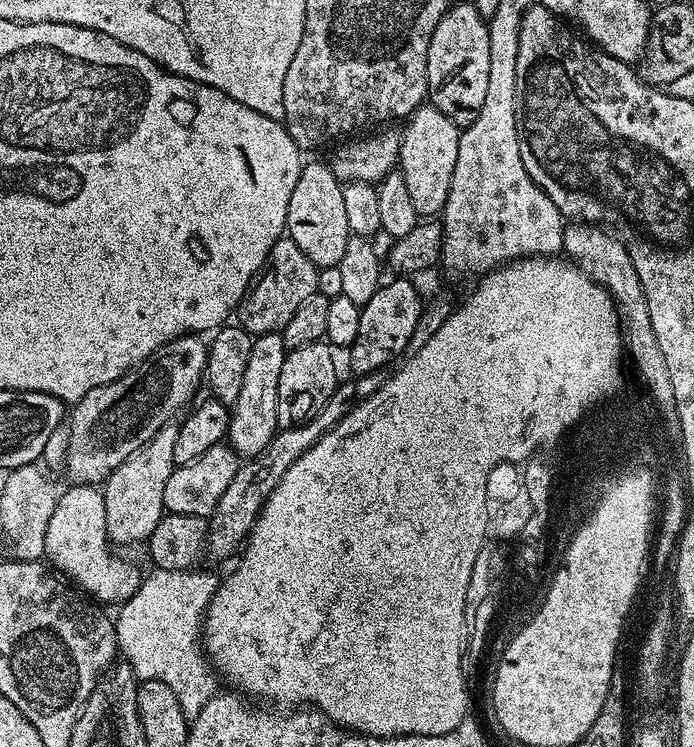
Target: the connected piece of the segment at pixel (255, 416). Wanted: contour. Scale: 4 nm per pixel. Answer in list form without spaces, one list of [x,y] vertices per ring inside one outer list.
[[[267,332],[253,339],[250,359],[246,361],[246,374],[242,378],[242,390],[230,405],[232,417],[226,437],[227,443],[241,458],[255,458],[270,443],[278,429],[278,378],[282,374],[282,362],[289,349],[284,347],[284,337],[279,332]]]

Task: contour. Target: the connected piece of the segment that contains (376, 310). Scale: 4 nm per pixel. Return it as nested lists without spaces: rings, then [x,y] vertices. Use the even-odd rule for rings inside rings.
[[[396,278],[381,283],[380,289],[362,305],[358,322],[358,338],[354,338],[352,347],[347,349],[346,356],[352,363],[353,373],[378,372],[387,369],[392,359],[400,358],[406,350],[410,336],[418,326],[419,316],[425,308],[425,301],[420,301],[420,292],[411,284],[411,279]]]

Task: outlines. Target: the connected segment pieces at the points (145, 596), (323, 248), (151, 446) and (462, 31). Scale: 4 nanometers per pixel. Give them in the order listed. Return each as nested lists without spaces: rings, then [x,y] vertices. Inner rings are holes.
[[[153,567],[152,573],[141,579],[140,585],[132,597],[119,605],[120,613],[114,616],[117,642],[123,659],[132,667],[132,673],[137,681],[157,680],[164,682],[174,695],[182,708],[182,714],[191,722],[202,714],[202,706],[210,702],[210,698],[218,691],[218,673],[212,667],[209,659],[204,654],[202,647],[202,629],[204,627],[204,612],[212,601],[216,592],[217,577],[212,577],[208,572],[201,570],[162,570]]]
[[[305,163],[300,169],[298,182],[294,182],[294,194],[290,194],[290,206],[286,210],[286,236],[298,242],[302,254],[306,254],[306,258],[310,258],[317,269],[339,266],[342,254],[346,254],[350,233],[343,193],[344,184],[332,173],[327,163]]]
[[[169,422],[161,426],[150,443],[136,451],[130,459],[122,462],[102,485],[106,508],[106,530],[113,545],[143,545],[154,534],[154,526],[166,515],[162,493],[166,482],[177,468],[174,462],[174,438],[178,438],[179,423]]]
[[[470,2],[453,3],[438,26],[434,26],[426,58],[426,74],[431,105],[442,110],[457,127],[471,125],[486,98],[490,78],[490,34],[488,20]]]

